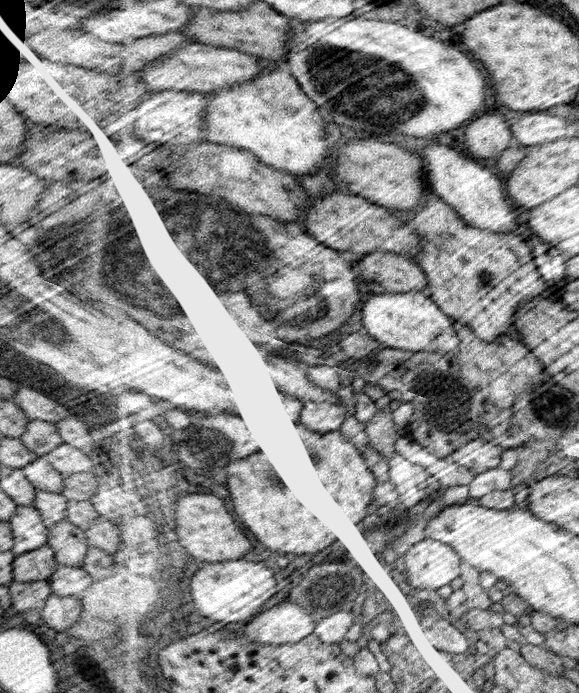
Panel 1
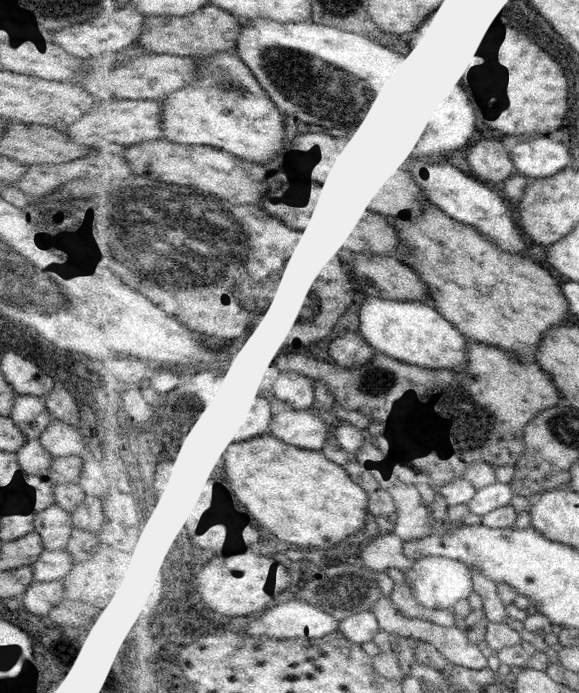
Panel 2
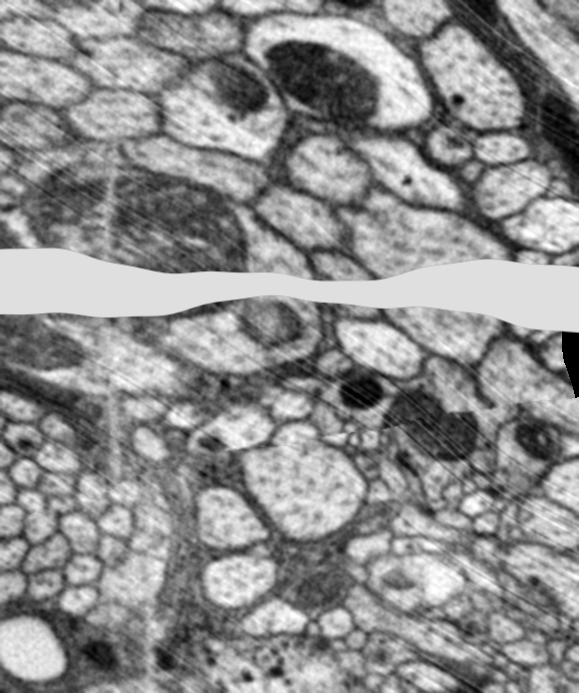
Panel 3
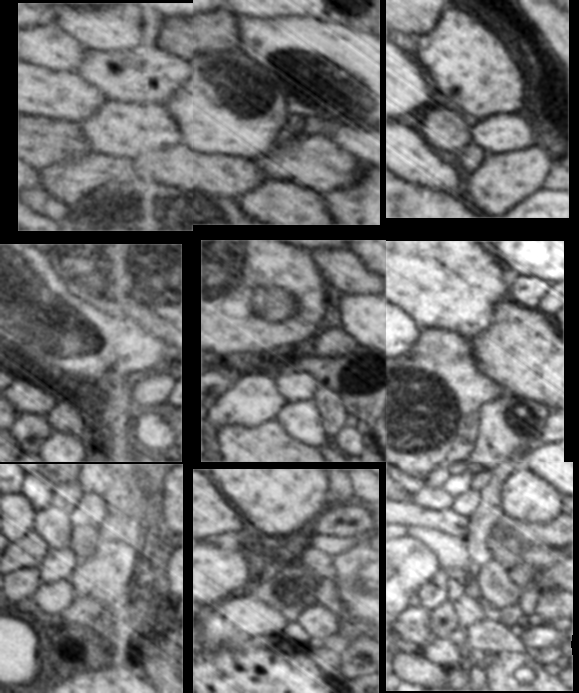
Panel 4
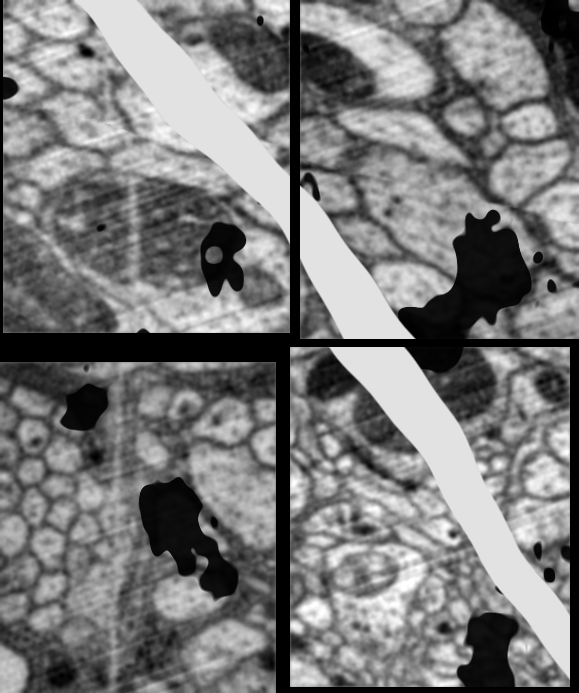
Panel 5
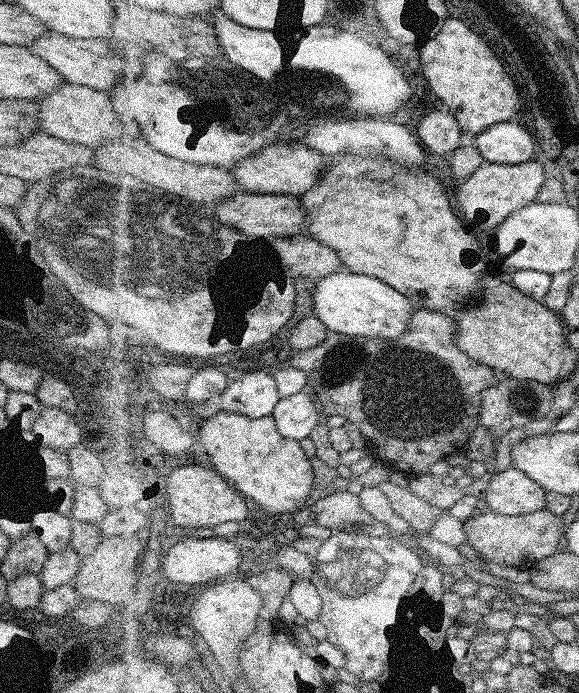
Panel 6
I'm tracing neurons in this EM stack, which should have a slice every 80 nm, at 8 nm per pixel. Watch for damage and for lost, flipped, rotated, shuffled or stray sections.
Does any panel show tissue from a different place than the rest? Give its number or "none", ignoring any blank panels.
none

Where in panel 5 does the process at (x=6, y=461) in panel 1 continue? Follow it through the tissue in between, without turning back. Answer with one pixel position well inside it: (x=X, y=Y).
(x=2, y=448)

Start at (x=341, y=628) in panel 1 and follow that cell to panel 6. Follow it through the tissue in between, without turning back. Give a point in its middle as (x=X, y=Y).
(x=305, y=597)

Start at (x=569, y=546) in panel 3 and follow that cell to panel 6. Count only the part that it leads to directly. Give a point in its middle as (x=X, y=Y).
(x=513, y=493)

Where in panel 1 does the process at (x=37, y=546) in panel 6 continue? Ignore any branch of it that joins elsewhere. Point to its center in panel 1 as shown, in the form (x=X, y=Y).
(x=37, y=565)

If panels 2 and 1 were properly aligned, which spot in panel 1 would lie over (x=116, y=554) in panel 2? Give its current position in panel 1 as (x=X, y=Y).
(x=130, y=570)

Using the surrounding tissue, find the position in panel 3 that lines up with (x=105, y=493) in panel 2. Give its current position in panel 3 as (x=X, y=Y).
(x=138, y=509)

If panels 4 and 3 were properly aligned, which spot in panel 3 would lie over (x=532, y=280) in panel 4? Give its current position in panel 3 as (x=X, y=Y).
(x=528, y=254)

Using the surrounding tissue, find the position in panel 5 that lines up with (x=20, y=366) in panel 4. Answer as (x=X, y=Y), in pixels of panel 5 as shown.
(x=25, y=374)

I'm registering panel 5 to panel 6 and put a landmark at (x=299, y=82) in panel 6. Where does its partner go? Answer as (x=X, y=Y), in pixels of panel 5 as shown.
(x=313, y=53)

